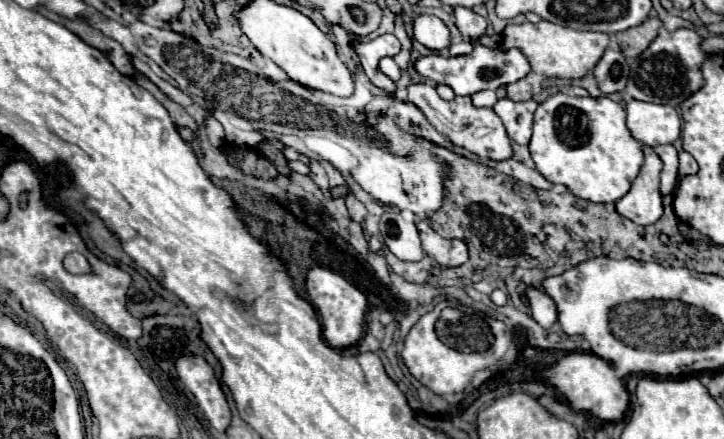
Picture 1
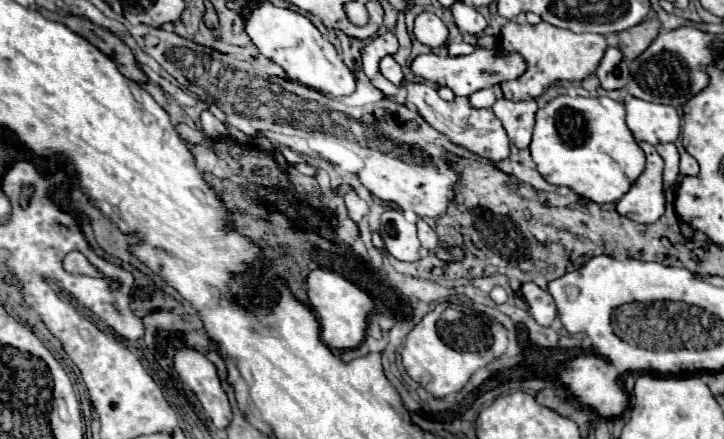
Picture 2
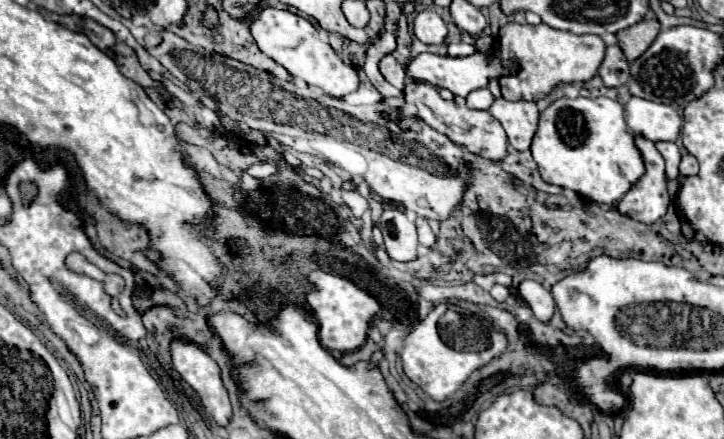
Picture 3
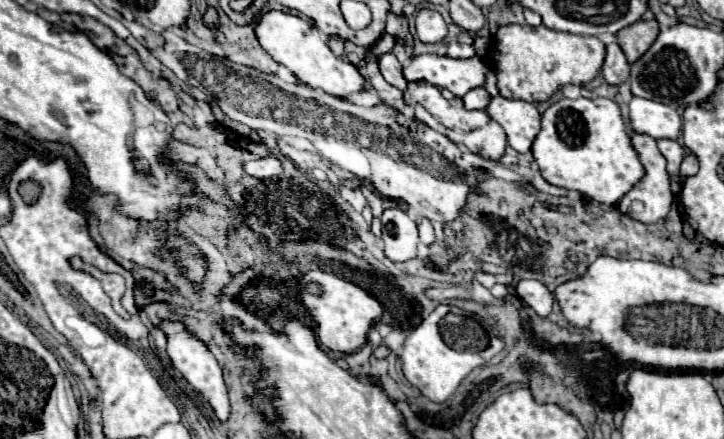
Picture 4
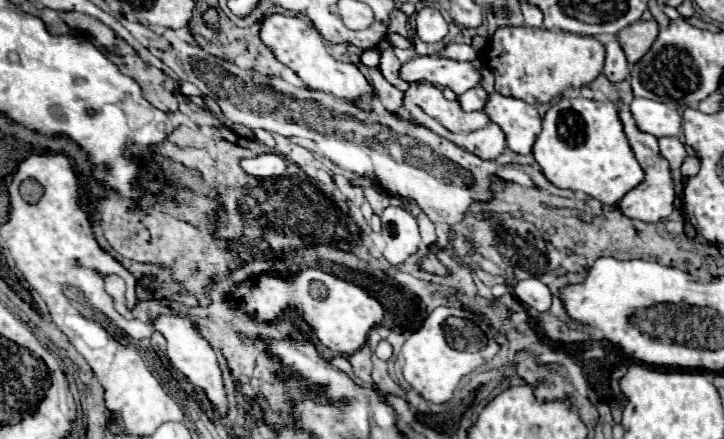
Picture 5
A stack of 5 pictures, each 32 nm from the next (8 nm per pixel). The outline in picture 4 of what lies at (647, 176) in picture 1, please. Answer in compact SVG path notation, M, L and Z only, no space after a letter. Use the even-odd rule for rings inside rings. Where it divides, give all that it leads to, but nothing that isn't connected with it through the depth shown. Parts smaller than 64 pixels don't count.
M624 114L624 120L626 120L626 126L628 126L628 136L632 140L632 146L646 170L646 176L640 180L640 184L636 184L620 202L618 202L618 210L622 214L628 214L630 218L634 220L640 220L640 222L658 222L662 218L668 216L670 212L670 206L674 202L674 196L672 196L672 190L670 190L670 176L668 176L668 170L666 170L666 160L664 156L660 154L658 146L656 146L656 140L648 134L638 134L632 126L630 126L630 120L628 116Z

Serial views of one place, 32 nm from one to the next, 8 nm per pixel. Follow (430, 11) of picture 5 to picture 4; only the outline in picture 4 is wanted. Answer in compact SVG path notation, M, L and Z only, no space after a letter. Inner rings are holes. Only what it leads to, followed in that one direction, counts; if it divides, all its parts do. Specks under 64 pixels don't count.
M422 8L416 12L416 36L422 42L440 42L448 32L448 26L440 12L432 8Z

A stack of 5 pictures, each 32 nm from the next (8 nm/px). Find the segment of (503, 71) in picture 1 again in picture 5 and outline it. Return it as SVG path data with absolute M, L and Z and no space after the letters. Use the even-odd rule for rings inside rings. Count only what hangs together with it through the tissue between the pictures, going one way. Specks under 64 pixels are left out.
M416 56L400 68L400 78L406 82L432 82L440 86L448 86L458 96L468 88L474 88L480 82L478 66L480 60L474 62L456 62L440 56Z

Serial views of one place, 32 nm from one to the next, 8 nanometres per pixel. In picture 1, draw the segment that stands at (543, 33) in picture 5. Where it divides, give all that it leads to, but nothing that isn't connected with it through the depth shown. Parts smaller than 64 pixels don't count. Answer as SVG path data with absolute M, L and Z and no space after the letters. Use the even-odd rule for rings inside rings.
M546 20L538 24L508 24L502 32L502 46L506 50L518 48L530 62L530 72L514 84L506 84L506 98L510 100L530 100L540 90L542 84L554 78L584 78L588 72L594 70L600 56L608 48L608 34L602 32L576 32L572 28L564 28Z

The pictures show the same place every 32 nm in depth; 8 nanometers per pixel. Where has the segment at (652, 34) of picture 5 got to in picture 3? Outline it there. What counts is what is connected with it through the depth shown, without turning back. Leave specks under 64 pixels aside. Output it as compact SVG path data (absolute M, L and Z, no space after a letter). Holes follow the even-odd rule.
M640 20L638 24L634 24L626 30L620 30L616 34L618 46L622 48L624 56L630 62L634 62L638 56L642 56L650 48L654 38L658 36L658 30L660 30L658 20Z

